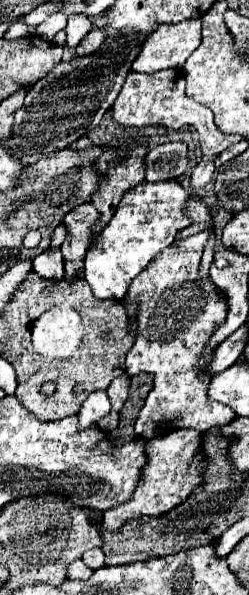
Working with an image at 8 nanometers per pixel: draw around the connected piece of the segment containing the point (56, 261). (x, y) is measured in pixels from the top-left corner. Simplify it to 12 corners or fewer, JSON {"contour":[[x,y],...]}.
{"contour":[[45,250],[33,260],[33,272],[57,282],[63,278],[61,250]]}

